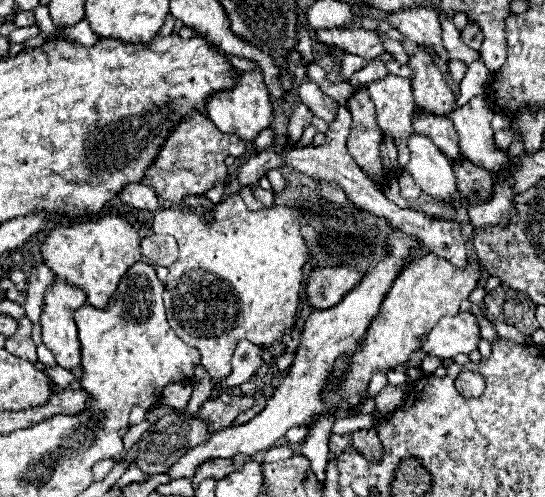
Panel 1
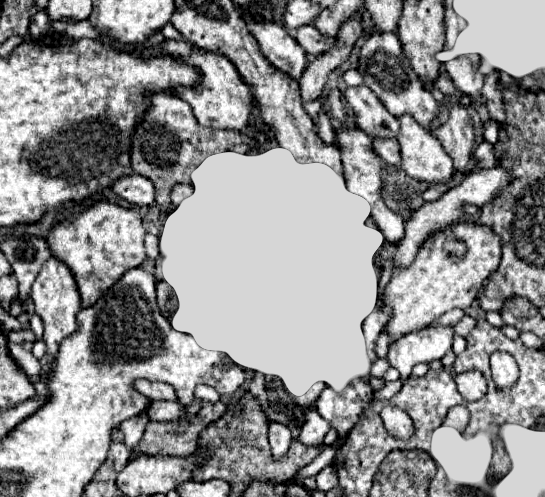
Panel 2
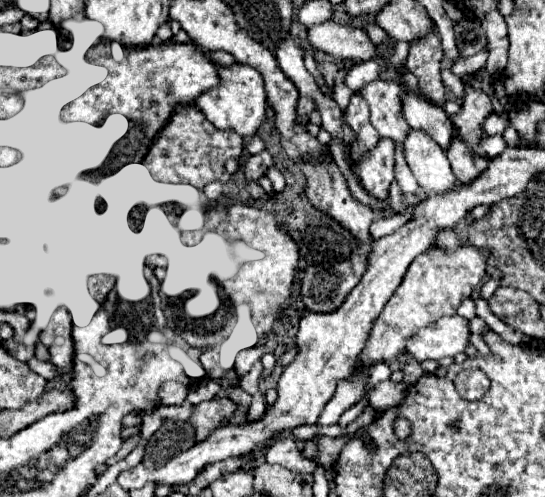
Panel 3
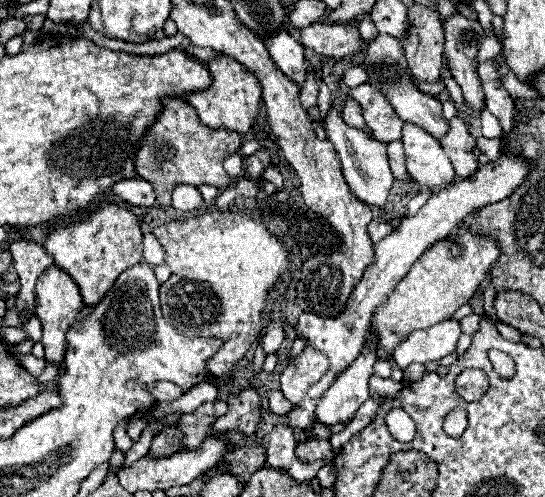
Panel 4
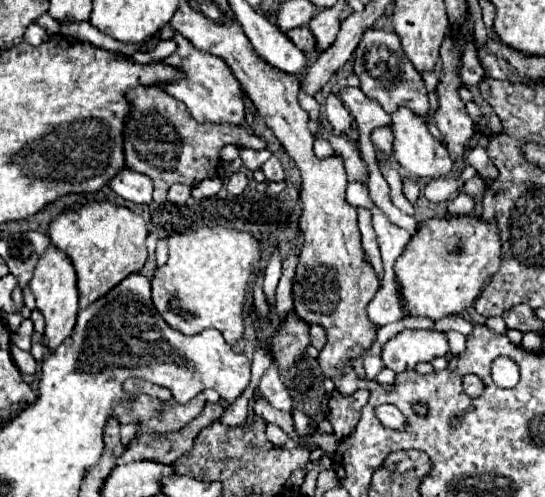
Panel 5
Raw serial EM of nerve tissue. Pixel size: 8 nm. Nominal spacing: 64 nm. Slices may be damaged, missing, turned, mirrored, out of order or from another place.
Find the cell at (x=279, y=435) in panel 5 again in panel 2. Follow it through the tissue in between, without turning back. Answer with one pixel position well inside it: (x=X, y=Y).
(x=280, y=437)

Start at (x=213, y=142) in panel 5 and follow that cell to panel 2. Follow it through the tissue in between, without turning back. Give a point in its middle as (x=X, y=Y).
(x=169, y=147)

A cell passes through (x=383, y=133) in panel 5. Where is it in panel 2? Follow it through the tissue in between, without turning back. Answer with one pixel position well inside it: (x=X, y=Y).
(x=388, y=148)

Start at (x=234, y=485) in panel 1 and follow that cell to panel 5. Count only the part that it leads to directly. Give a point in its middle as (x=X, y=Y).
(x=198, y=496)

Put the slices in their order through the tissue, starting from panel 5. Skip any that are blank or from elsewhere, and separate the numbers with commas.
5, 2, 4, 3, 1

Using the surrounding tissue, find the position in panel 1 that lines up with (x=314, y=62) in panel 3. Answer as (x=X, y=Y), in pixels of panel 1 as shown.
(x=314, y=62)

